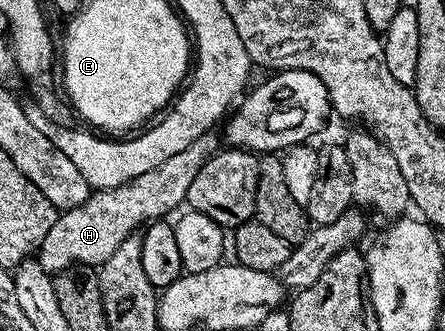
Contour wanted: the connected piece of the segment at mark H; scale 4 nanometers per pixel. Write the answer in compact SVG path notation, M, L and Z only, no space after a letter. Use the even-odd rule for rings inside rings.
M207 133L201 135L196 141L192 141L192 145L188 145L188 149L184 149L180 153L172 153L168 157L168 161L156 165L156 169L148 169L148 173L140 173L140 177L132 177L132 181L128 181L119 187L103 187L95 190L80 205L76 205L72 209L61 212L59 214L56 225L52 225L52 229L48 229L48 237L44 237L41 247L36 252L38 264L51 273L60 272L75 264L97 268L104 261L108 261L108 257L112 257L112 253L116 253L116 249L120 245L120 241L124 241L124 237L135 234L143 225L161 220L166 217L169 211L177 212L179 208L186 202L186 194L192 186L192 181L196 178L196 173L200 173L200 169L209 161L210 156L219 150L220 139L218 143L217 134Z

